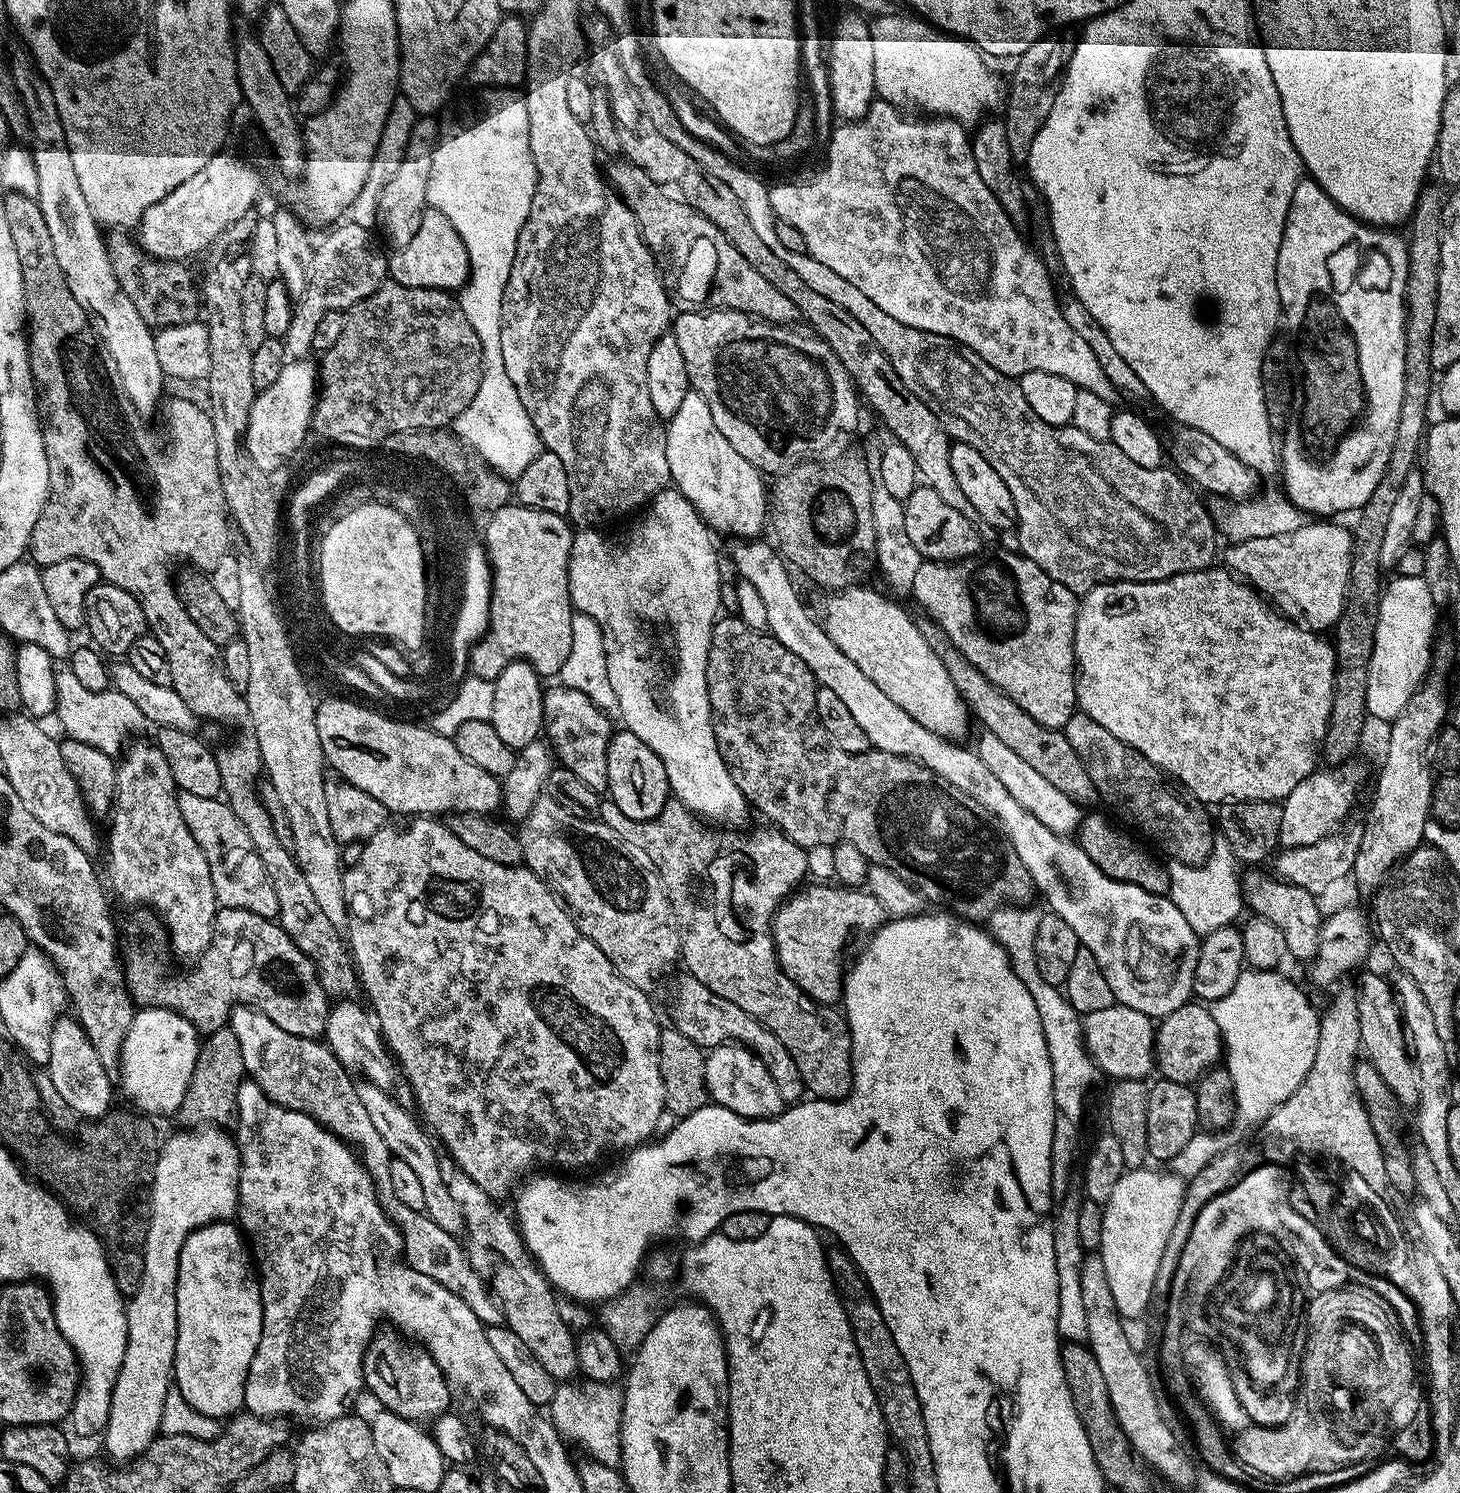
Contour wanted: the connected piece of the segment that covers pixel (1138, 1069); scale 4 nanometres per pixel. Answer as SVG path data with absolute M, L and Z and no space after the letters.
M1111 1004L1106 1010L1094 1010L1082 1020L1084 1048L1101 1073L1117 1080L1147 1081L1156 1068L1156 1030L1153 1017L1142 1010L1130 1010L1125 1004Z

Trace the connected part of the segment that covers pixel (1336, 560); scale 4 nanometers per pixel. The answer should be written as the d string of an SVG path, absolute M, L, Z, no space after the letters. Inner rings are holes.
M1311 522L1300 530L1270 538L1229 543L1222 552L1227 571L1251 584L1299 628L1321 634L1335 629L1350 578L1352 533L1340 522ZM1228 563L1228 564L1227 564Z

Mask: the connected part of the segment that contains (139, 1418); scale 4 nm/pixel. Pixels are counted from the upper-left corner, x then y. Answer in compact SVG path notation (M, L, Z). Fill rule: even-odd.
M201 1126L179 1130L169 1140L163 1141L160 1157L156 1163L152 1187L152 1213L144 1243L144 1269L138 1290L127 1301L128 1337L126 1354L114 1382L110 1418L102 1433L104 1448L116 1462L131 1462L150 1447L160 1432L160 1419L168 1393L174 1384L172 1363L178 1334L178 1258L186 1238L194 1230L207 1224L228 1222L237 1215L238 1182L240 1181L240 1145L220 1126Z

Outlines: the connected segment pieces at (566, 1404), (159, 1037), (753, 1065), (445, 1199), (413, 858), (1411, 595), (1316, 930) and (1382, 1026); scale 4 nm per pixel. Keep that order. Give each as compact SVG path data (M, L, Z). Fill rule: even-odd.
M568 1382L557 1387L550 1405L550 1419L552 1424L564 1437L569 1445L578 1447L584 1451L583 1455L590 1460L597 1460L599 1464L605 1464L614 1469L620 1467L620 1415L624 1409L624 1393L615 1383L597 1384L595 1382Z
M140 1008L133 1015L130 1030L122 1042L119 1087L120 1084L124 1087L125 1094L141 1113L179 1113L194 1074L194 1062L198 1062L201 1043L196 1027L182 1018L182 1014L169 1008Z
M719 1044L705 1055L705 1084L711 1103L721 1104L748 1120L771 1120L786 1107L778 1095L778 1086L774 1086L774 1078L770 1078L770 1070L751 1048L742 1044Z
M360 1082L356 1084L356 1089L358 1098L362 1098L362 1106L366 1106L366 1114L370 1117L370 1123L376 1127L378 1134L382 1134L382 1142L386 1142L386 1146L392 1151L395 1159L408 1163L411 1172L418 1177L418 1182L422 1186L422 1195L426 1201L424 1211L427 1212L428 1217L438 1222L442 1230L453 1234L463 1233L462 1210L458 1202L454 1202L454 1197L450 1194L450 1186L446 1186L446 1178L440 1165L441 1153L436 1153L437 1145L433 1137L426 1131L425 1125L415 1115L412 1117L398 1101L388 1096L390 1094L377 1084Z
M416 818L409 824L412 824L409 828L380 828L366 841L362 858L344 872L344 893L348 903L346 941L380 1033L399 1071L400 1068L404 1071L416 1095L419 1115L434 1133L435 1139L448 1147L447 1155L456 1167L474 1178L488 1196L501 1198L537 1170L584 1168L602 1159L607 1152L624 1154L651 1141L657 1135L660 1115L664 1116L666 1111L662 1072L659 1069L662 1024L656 1021L656 1012L648 1001L649 993L634 987L616 973L610 958L606 958L606 954L602 954L602 950L598 950L598 946L580 932L580 927L569 909L558 899L557 893L527 866L511 868L490 862L490 858L482 858L482 854L470 850L470 846L466 846L466 842L462 842L462 838L454 835L447 823L439 819Z
M1397 575L1396 580L1387 581L1378 606L1378 622L1374 634L1374 650L1370 654L1370 666L1366 678L1366 706L1369 717L1374 721L1391 722L1410 702L1410 698L1419 690L1422 681L1427 677L1432 665L1434 637L1436 632L1436 612L1438 606L1434 598L1430 598L1430 590L1426 586L1423 575L1406 577Z
M1260 870L1245 871L1242 876L1242 891L1244 893L1244 904L1252 907L1251 911L1255 915L1266 918L1282 930L1286 937L1289 957L1294 961L1311 961L1318 950L1320 940L1320 925L1322 923L1322 911L1316 905L1317 897L1313 893L1302 890L1302 886L1287 884L1285 880L1267 876Z
M1368 972L1360 980L1360 988L1355 989L1358 1002L1358 1026L1360 1027L1360 1047L1367 1063L1378 1070L1386 1086L1396 1095L1397 1105L1415 1109L1420 1093L1420 1079L1416 1062L1408 1047L1404 1034L1404 1025L1400 1022L1400 1011L1392 993L1392 985L1376 972Z

